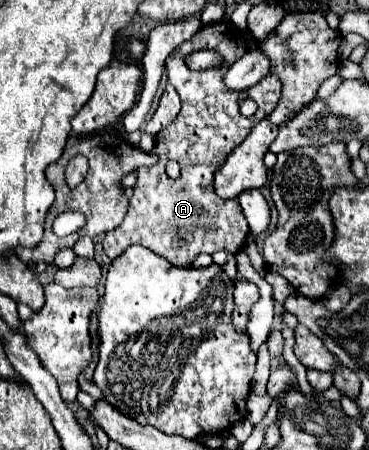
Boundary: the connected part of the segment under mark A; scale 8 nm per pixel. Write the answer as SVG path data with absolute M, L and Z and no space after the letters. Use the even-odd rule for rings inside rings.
M221 20L203 26L189 42L183 42L167 58L165 68L169 74L169 82L177 88L183 108L177 118L156 136L155 148L151 152L158 156L157 166L137 170L137 184L133 186L129 212L123 224L105 234L103 250L111 260L119 258L129 246L141 244L167 258L173 266L189 268L201 252L213 254L217 250L227 250L229 254L237 254L245 246L249 226L245 222L239 200L219 198L213 188L213 174L219 166L223 166L229 152L245 140L249 130L277 108L277 102L281 98L279 78L275 74L268 75L248 90L248 96L259 104L259 110L251 118L241 116L237 102L241 96L247 96L247 92L229 94L229 90L225 90L223 78L225 68L229 68L247 50L247 38L233 24ZM203 48L223 54L223 66L201 72L190 70L185 64L185 57ZM167 160L177 160L181 164L179 180L171 180L165 174Z

